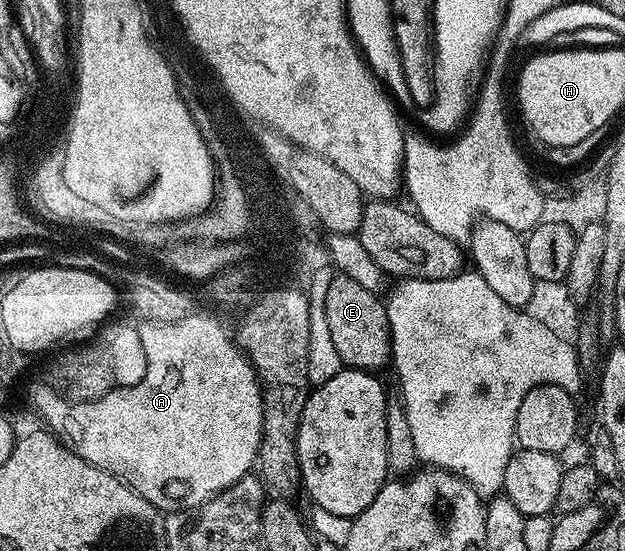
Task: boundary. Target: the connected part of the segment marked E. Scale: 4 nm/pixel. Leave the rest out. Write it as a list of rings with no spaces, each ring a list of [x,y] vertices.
[[[336,275],[336,278],[333,276],[331,280],[328,282],[328,290],[326,291],[326,303],[324,306],[326,307],[326,323],[330,323],[330,333],[332,338],[334,339],[334,343],[340,349],[340,360],[343,362],[345,366],[354,368],[354,369],[367,369],[369,371],[380,371],[380,368],[383,367],[384,361],[386,365],[386,358],[391,354],[392,351],[392,334],[388,329],[388,311],[383,300],[380,301],[378,299],[379,296],[375,292],[367,290],[366,287],[362,287],[362,285],[356,282],[354,279],[343,276]]]

